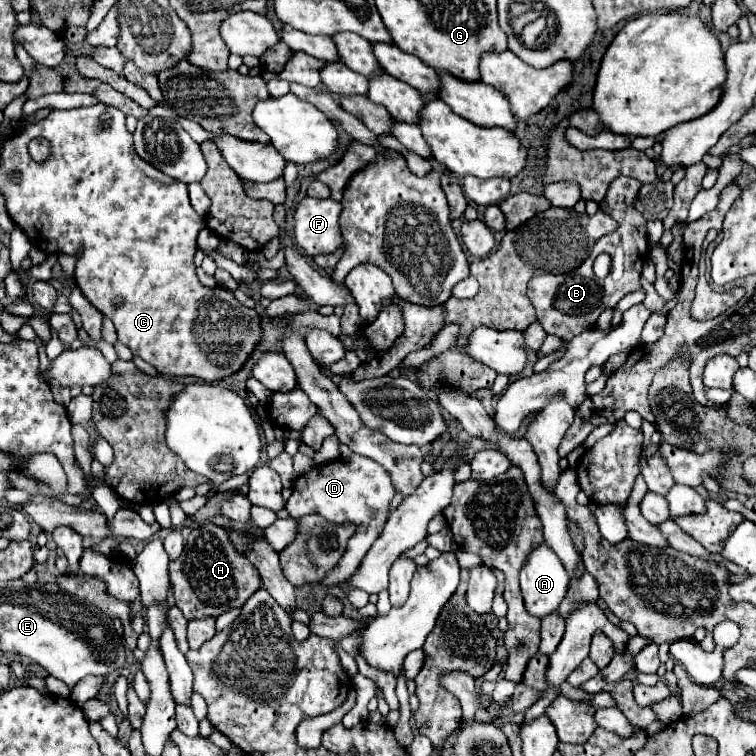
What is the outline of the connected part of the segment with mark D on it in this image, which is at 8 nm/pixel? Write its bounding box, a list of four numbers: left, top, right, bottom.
[285,455,395,587]

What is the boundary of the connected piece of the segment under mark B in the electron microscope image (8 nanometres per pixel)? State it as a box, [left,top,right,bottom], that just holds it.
[527,177,649,341]

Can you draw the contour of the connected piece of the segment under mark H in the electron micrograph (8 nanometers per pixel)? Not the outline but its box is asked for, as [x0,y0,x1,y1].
[169,521,261,619]

